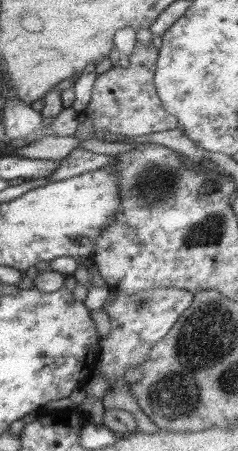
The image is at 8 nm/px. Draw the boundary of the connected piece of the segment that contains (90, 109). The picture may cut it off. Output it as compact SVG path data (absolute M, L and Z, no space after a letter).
M136 41L132 53L127 56L127 60L129 61L129 65L126 68L112 65L109 70L96 76L89 102L78 117L79 121L84 120L84 118L90 121L90 134L83 141L104 140L104 133L106 133L106 131L112 135L135 138L150 133L170 131L176 127L180 127L177 123L177 119L161 106L155 85L153 84L157 49L152 46L151 42L144 45Z

